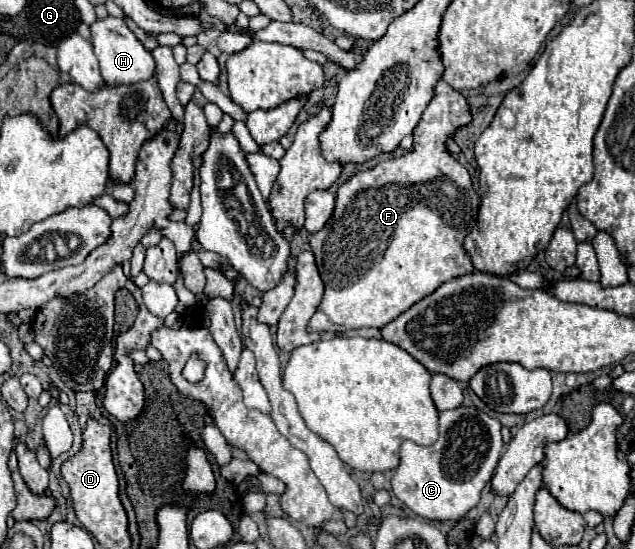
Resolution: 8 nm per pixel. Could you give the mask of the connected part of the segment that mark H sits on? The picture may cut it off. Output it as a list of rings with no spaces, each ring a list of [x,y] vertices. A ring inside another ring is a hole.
[[[116,16],[98,18],[94,24],[90,24],[90,34],[92,34],[94,54],[100,62],[100,72],[102,72],[102,78],[106,84],[110,84],[110,86],[132,84],[132,82],[148,80],[152,76],[154,66],[156,66],[152,54],[148,50],[144,50],[140,40],[134,36],[132,30],[128,30],[128,26],[122,18],[116,18]]]

